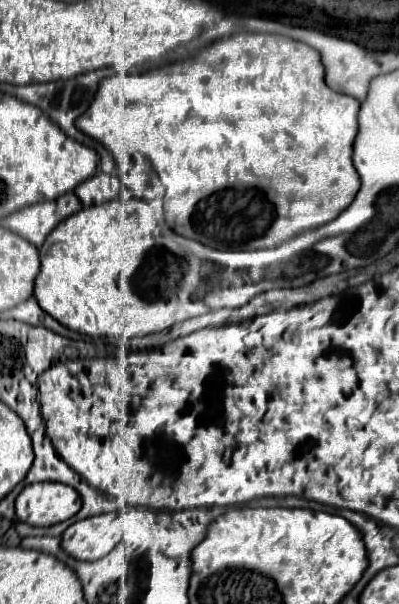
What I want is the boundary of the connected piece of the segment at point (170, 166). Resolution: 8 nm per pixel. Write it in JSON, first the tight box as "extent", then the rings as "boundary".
{"extent":[76,33,360,249],"boundary":[[[232,33],[228,37],[216,39],[212,45],[208,45],[190,59],[168,63],[140,75],[112,75],[102,79],[90,107],[76,119],[76,127],[114,153],[116,139],[120,143],[134,143],[138,153],[142,153],[150,161],[152,169],[166,189],[164,219],[174,233],[210,245],[214,249],[268,249],[278,247],[280,243],[302,231],[326,225],[328,221],[336,219],[356,197],[356,191],[360,189],[360,179],[352,165],[352,143],[358,131],[358,109],[358,99],[336,93],[324,83],[320,53],[312,51],[312,47],[308,47],[306,43],[274,33]]]}

